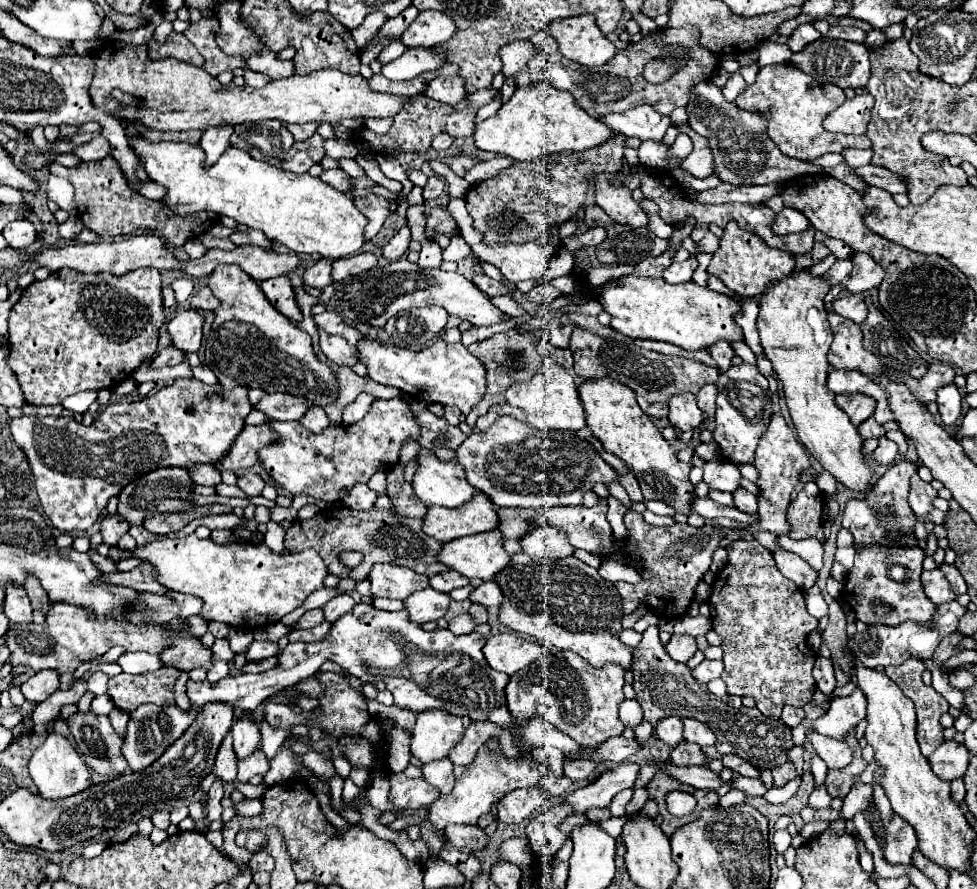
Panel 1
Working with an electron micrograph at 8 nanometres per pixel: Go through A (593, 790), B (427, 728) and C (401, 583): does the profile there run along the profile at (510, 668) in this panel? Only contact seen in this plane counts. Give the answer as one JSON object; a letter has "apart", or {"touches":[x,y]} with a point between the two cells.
{"A":"apart","B":"apart","C":"apart"}

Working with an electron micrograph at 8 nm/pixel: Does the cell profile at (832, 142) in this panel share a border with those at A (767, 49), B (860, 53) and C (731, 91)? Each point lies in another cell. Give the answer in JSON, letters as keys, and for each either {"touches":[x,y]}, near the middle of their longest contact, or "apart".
{"A":{"touches":[774,62]},"B":{"touches":[814,76]},"C":{"touches":[741,93]}}

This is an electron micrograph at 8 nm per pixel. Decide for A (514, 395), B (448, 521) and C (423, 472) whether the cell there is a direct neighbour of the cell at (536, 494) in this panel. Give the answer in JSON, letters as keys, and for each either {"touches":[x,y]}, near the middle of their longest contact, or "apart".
{"A":{"touches":[548,430]},"B":{"touches":[488,497]},"C":{"touches":[465,474]}}

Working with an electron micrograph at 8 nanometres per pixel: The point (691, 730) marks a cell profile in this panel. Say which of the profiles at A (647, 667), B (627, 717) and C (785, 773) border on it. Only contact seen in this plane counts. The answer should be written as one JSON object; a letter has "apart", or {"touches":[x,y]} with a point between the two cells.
{"A":{"touches":[704,723]},"B":"apart","C":"apart"}

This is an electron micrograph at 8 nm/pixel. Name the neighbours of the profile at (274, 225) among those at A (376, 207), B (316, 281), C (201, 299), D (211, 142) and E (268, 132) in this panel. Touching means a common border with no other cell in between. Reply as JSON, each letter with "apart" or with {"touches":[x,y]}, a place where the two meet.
{"A":{"touches":[362,215]},"B":{"touches":[328,258]},"C":"apart","D":{"touches":[204,157]},"E":{"touches":[253,156]}}

